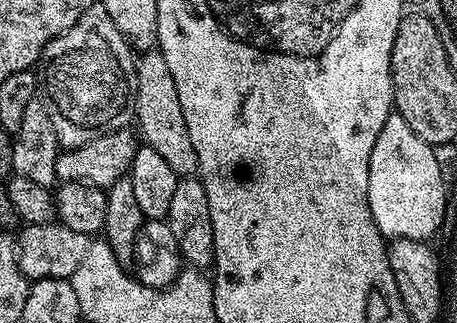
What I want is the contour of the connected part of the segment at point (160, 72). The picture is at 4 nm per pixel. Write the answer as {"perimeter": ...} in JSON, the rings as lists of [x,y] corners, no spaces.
{"perimeter":[[[144,51],[136,57],[136,112],[134,121],[135,124],[140,124],[138,133],[143,144],[154,147],[154,151],[158,151],[158,155],[162,155],[162,159],[166,159],[166,163],[170,163],[170,167],[176,174],[192,175],[197,172],[194,143],[190,143],[190,131],[186,119],[182,115],[182,103],[178,99],[177,89],[174,88],[174,75],[170,75],[170,67],[158,51]]]}

